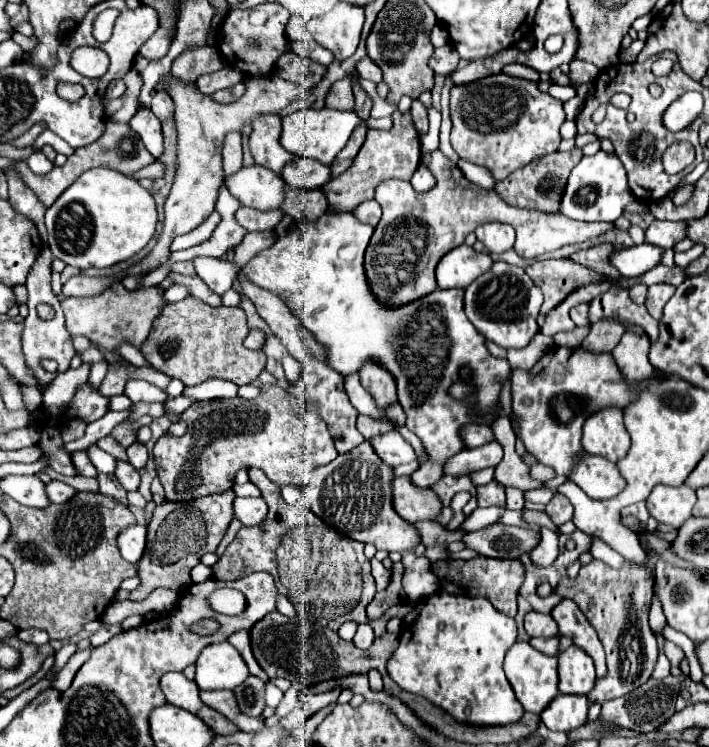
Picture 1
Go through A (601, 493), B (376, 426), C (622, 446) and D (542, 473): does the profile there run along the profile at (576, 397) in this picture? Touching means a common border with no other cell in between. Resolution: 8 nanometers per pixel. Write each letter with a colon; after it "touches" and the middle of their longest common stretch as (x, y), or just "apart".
A: touches (573, 462)
B: apart
C: touches (590, 415)
D: touches (548, 466)

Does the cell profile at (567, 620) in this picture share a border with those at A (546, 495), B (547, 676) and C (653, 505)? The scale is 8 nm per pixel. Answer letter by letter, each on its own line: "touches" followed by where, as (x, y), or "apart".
A: apart
B: apart
C: apart

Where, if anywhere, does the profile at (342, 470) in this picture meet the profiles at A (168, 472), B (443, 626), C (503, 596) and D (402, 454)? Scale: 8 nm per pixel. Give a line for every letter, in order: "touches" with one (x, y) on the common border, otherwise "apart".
A: touches (323, 464)
B: touches (426, 595)
C: touches (435, 575)
D: touches (379, 456)

